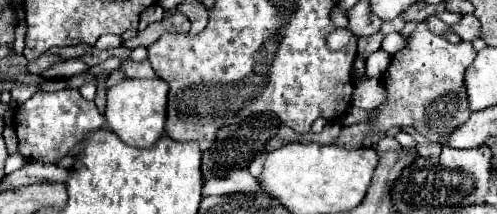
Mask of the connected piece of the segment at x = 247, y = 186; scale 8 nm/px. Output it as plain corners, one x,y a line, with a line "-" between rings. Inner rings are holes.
244,168
244,170
232,170
224,176
206,176
202,186
202,196
252,192
254,188
258,188
258,180
248,172
248,168

